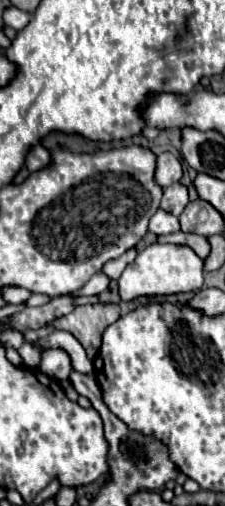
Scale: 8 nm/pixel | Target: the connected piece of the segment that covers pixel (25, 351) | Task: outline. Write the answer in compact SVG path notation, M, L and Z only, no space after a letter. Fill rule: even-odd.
M25 341L17 351L19 351L19 355L23 357L23 363L25 363L27 367L37 367L39 361L41 361L41 355L43 355L43 349L41 349L41 347L35 347L35 345L29 343L29 341Z

